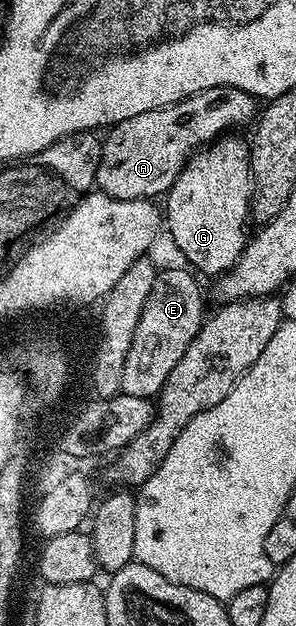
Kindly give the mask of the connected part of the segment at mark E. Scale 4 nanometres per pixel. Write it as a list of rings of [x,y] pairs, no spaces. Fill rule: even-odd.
[[[168,266],[157,275],[154,286],[146,298],[146,306],[142,306],[142,314],[138,318],[138,326],[134,330],[134,338],[130,350],[126,354],[126,366],[122,366],[121,392],[130,394],[134,398],[156,398],[159,397],[162,386],[166,378],[170,376],[170,370],[178,366],[182,354],[186,354],[186,348],[198,334],[198,330],[203,326],[206,319],[204,312],[204,296],[200,293],[200,284],[195,280],[187,267]]]

